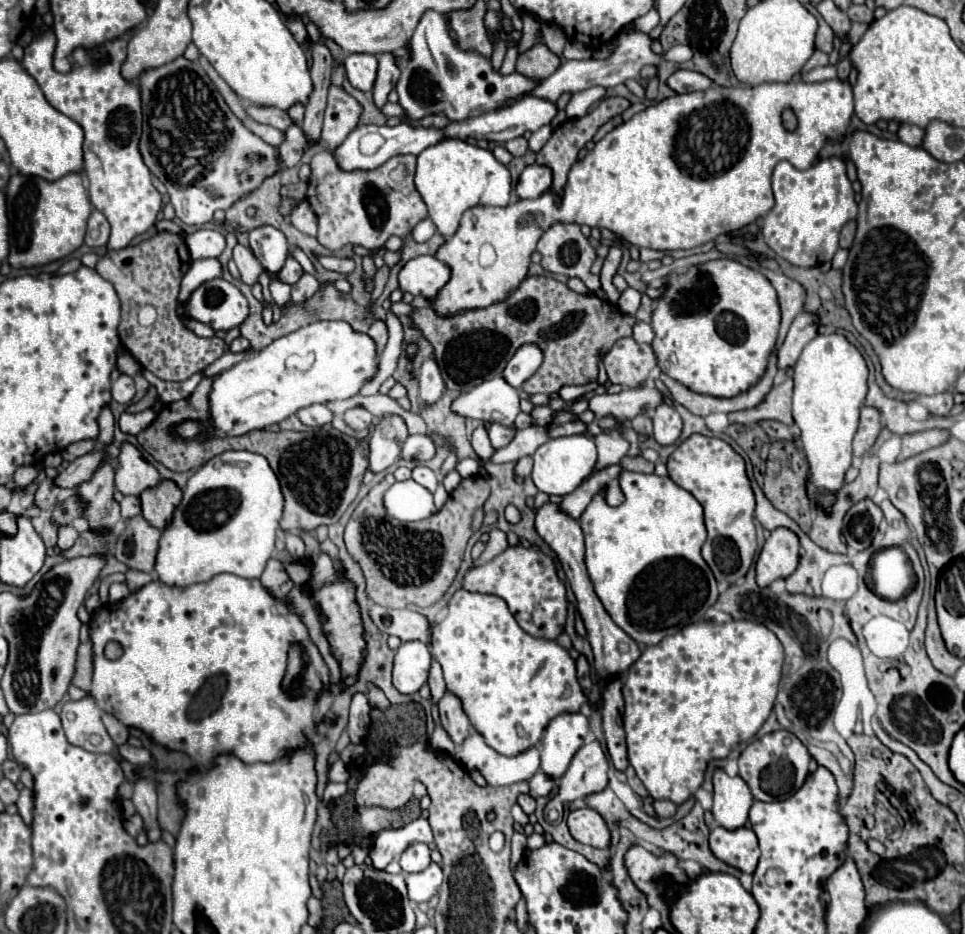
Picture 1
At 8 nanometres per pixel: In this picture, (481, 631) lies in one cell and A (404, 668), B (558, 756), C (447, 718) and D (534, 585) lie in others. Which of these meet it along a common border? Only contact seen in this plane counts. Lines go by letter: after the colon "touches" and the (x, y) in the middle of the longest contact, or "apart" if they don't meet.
A: touches (430, 651)
B: touches (554, 717)
C: touches (462, 706)
D: touches (511, 614)

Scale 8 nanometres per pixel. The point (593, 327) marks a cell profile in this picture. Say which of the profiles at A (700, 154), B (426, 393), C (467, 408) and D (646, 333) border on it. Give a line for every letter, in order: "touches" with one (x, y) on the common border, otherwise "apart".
A: touches (477, 307)
B: touches (440, 370)
C: touches (481, 383)
D: touches (632, 328)

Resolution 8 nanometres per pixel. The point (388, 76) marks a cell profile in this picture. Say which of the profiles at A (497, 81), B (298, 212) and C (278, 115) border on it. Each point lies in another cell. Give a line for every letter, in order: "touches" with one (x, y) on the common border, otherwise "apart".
A: touches (398, 76)
B: apart
C: apart

